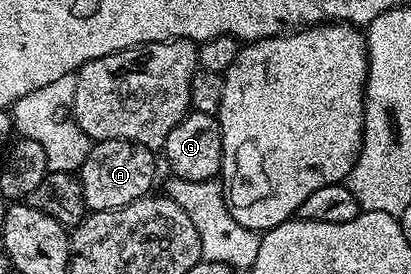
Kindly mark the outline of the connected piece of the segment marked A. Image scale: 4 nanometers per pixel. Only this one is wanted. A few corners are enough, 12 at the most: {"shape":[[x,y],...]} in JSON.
{"shape":[[94,142],[79,168],[86,208],[119,209],[154,190],[158,156]]}

